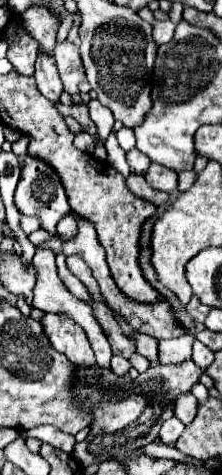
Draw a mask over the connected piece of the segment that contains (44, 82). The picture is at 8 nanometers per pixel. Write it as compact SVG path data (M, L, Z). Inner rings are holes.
M38 51L38 61L36 61L36 71L34 71L34 79L36 79L36 87L38 91L52 103L58 101L60 93L64 91L62 81L58 77L58 69L54 63L54 57Z

